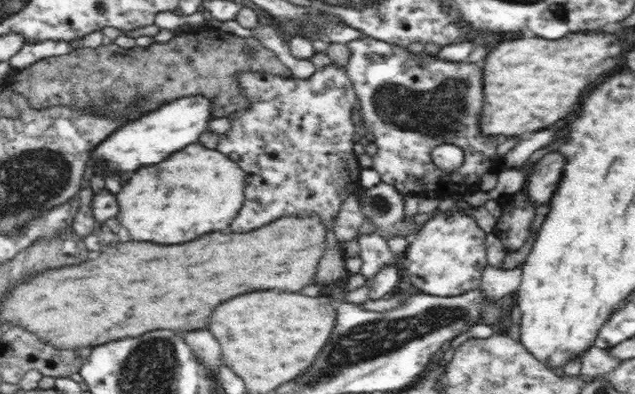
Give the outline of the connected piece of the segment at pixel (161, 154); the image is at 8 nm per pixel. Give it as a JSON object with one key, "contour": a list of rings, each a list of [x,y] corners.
{"contour":[[[193,95],[172,100],[169,104],[163,104],[147,115],[139,117],[139,120],[127,121],[123,128],[109,134],[103,144],[99,144],[96,150],[93,150],[91,159],[95,174],[103,177],[105,174],[115,172],[115,170],[119,172],[117,166],[121,166],[121,170],[133,172],[141,166],[157,164],[157,162],[165,160],[169,154],[179,152],[185,146],[199,142],[199,136],[207,130],[211,116],[213,116],[211,114],[211,100],[207,100],[207,96],[204,95]]]}

